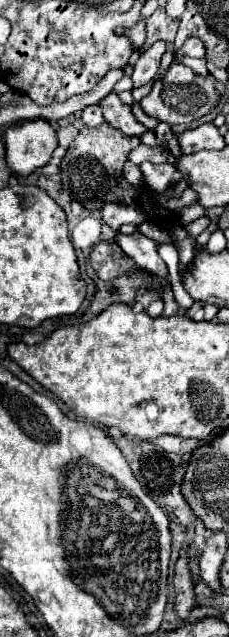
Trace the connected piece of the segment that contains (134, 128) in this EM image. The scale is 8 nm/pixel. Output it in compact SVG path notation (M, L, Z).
M109 93L107 97L103 97L99 105L103 107L105 121L109 125L117 127L119 131L123 131L127 135L141 135L145 131L145 125L135 119L131 107L121 103L121 99L115 93Z

